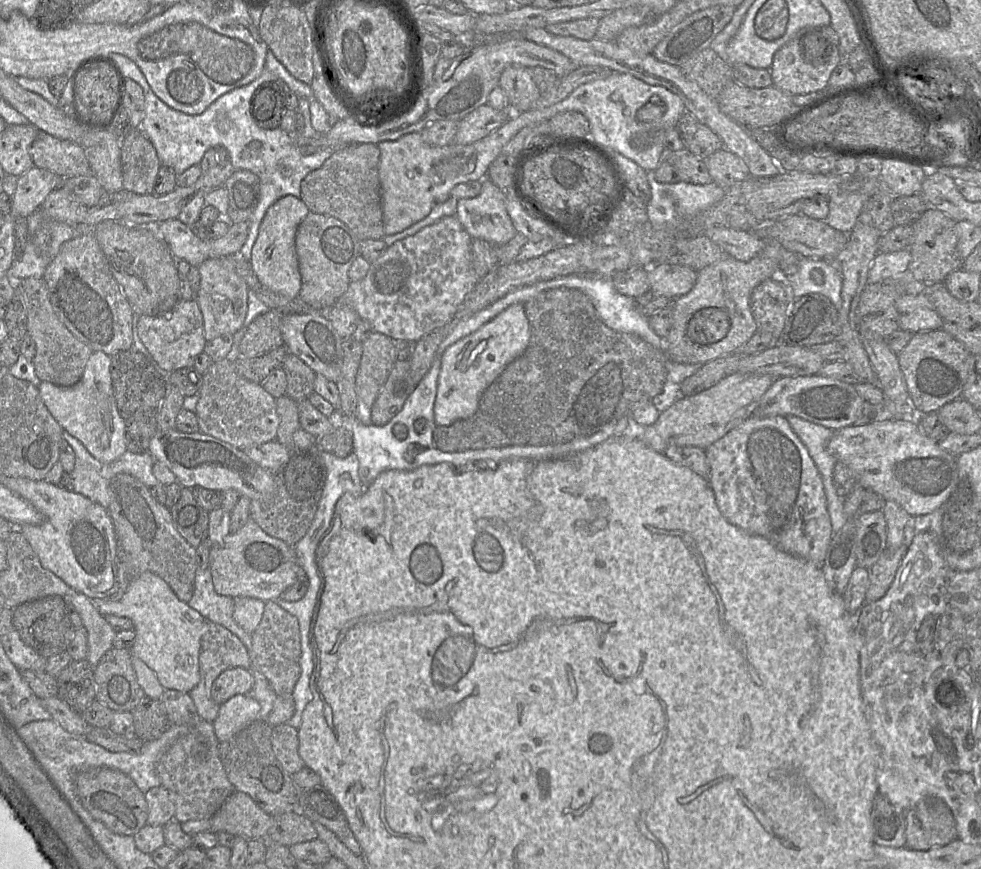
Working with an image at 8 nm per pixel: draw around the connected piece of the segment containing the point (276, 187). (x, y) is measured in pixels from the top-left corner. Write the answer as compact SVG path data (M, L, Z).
M118 53L109 54L108 57L119 68L120 72L126 79L135 81L143 90L145 100L145 117L141 121L140 128L135 130L142 131L142 133L152 143L161 165L171 168L178 176L191 166L199 165L202 157L209 148L222 146L228 151L229 162L235 170L249 170L258 176L260 180L260 198L249 219L249 230L247 238L239 251L240 255L242 255L245 260L250 262L252 247L257 239L260 224L267 212L267 209L276 200L283 196L292 195L300 198L301 182L304 177L311 171L319 169L323 163L335 153L333 152L333 149L324 149L310 155L303 155L292 141L292 138L319 138L319 133L326 133L331 129L330 116L324 110L320 102L318 102L316 99L313 99L310 102L311 118L304 117L304 129L302 133L295 133L295 130L293 133L287 133L280 128L263 129L259 127L252 118L250 112L250 101L253 93L256 92L260 85L267 81L277 81L279 79L275 74L268 70L263 70L261 75L249 84L235 88L221 95L201 114L189 115L181 111L174 110L162 102L152 91L142 71L131 59Z

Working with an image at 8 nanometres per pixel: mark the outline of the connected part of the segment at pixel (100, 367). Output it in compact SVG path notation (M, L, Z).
M94 351L81 379L75 385L60 387L42 381L38 386L45 406L63 430L79 440L94 458L105 464L114 462L127 451L125 420L117 409L110 366L110 356L101 351Z

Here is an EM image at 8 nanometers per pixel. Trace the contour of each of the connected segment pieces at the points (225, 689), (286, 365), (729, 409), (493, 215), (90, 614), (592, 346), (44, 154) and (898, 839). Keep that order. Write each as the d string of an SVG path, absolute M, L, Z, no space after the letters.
M236 667L222 672L212 685L212 698L221 705L236 695L249 694L254 685L250 669Z
M292 353L286 355L282 367L287 379L286 396L295 402L307 400L315 392L316 373Z
M751 373L731 374L717 382L715 385L697 394L685 396L676 400L667 410L660 413L658 419L652 425L636 429L630 428L628 424L626 435L630 435L641 440L649 448L661 454L664 454L665 450L670 446L694 446L705 450L729 431L739 426L752 416L754 410L760 403L762 396L775 380L775 378L768 375Z
M487 177L482 179L478 196L458 199L456 217L472 239L483 239L495 246L506 244L517 234L506 209L506 192Z
M70 589L63 597L66 605L71 604L82 620L82 627L88 632L88 655L86 660L95 668L101 657L111 648L116 632L99 613L95 602L84 594Z
M571 286L555 287L544 290L529 299L525 304L525 313L530 326L530 341L526 350L513 362L511 362L500 376L484 391L475 412L449 426L436 425L433 433L433 441L436 448L443 452L480 451L506 446L529 445L552 447L556 453L580 452L589 449L590 446L599 443L607 434L602 430L606 425L613 423L623 416L630 416L631 411L643 402L651 402L664 386L669 362L671 362L664 350L654 348L639 336L618 332L609 328L599 316L592 300L580 289Z
M39 131L30 147L34 166L51 171L62 178L92 174L84 148Z
M877 793L871 810L875 844L891 848L906 847L904 813L897 811L886 796Z

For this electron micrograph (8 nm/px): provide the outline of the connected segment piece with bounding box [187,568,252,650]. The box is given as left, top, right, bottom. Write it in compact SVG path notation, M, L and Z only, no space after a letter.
M197 568L194 593L187 604L199 612L206 621L221 625L236 635L246 649L250 650L251 634L244 631L233 619L234 599L215 592L209 568Z

